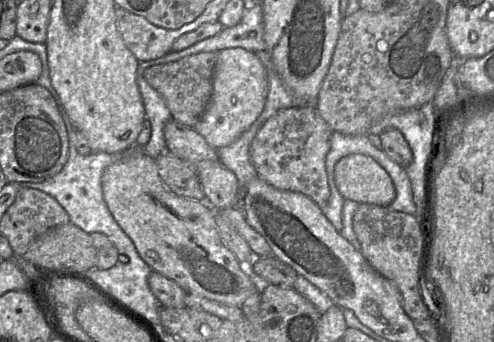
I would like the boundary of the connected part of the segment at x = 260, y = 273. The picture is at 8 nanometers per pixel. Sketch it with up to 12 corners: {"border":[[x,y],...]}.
{"border":[[273,255],[252,261],[261,281],[293,287],[298,276],[291,266]]}

